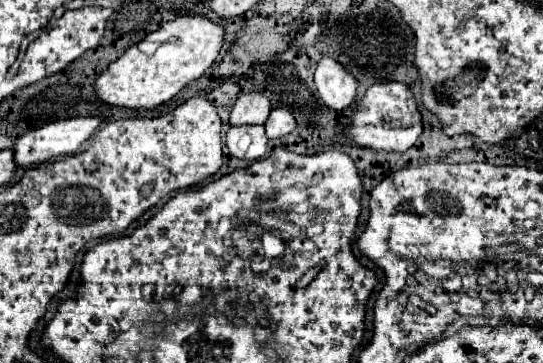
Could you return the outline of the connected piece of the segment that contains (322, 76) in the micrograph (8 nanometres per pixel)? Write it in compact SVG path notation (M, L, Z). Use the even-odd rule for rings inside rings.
M323 57L317 63L315 85L321 101L335 111L349 107L357 99L357 79L353 79L353 75L331 57Z

